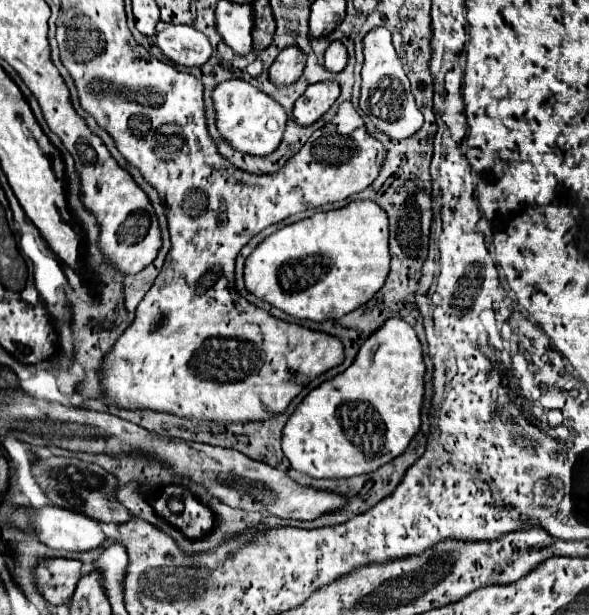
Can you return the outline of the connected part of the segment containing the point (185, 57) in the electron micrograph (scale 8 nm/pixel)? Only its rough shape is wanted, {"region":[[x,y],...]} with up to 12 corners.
{"region":[[189,25],[155,37],[179,67],[201,67],[211,57],[207,37]]}

